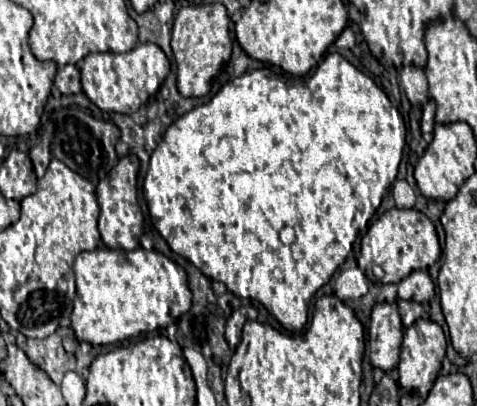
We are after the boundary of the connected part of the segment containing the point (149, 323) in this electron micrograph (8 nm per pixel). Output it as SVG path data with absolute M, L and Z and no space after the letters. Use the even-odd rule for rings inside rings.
M100 248L78 254L74 261L76 296L71 328L80 342L94 346L118 344L140 334L166 328L190 308L186 272L164 254L144 248L132 252Z

